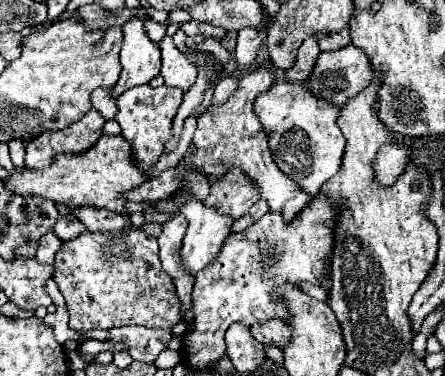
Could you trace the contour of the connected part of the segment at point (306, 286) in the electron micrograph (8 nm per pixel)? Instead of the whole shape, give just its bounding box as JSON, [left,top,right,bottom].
[300,282,329,302]

